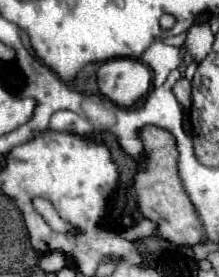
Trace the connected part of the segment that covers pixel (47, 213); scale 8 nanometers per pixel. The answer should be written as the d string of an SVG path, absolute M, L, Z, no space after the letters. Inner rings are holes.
M34 198L34 200L32 200L32 206L34 206L34 210L50 224L52 230L56 230L56 228L58 228L58 232L74 230L68 222L64 222L64 220L58 216L58 212L54 210L54 206L52 206L48 200L44 200L44 198Z

